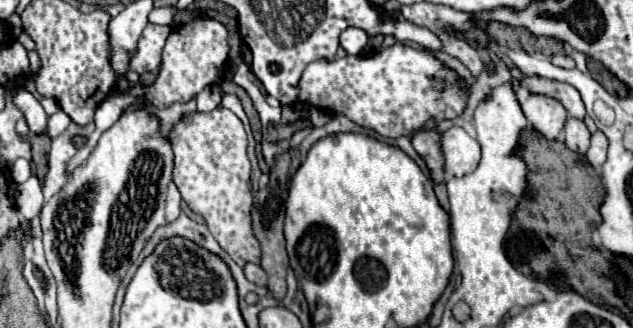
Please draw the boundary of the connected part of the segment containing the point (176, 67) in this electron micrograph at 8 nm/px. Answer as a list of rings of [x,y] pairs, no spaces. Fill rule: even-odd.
[[[214,19],[190,21],[170,33],[164,53],[162,53],[160,75],[154,85],[142,87],[138,81],[138,75],[128,73],[128,81],[132,83],[130,93],[146,95],[144,103],[150,103],[154,107],[168,107],[176,101],[188,101],[190,97],[196,97],[196,93],[202,91],[202,87],[220,83],[226,59],[228,59],[228,31],[226,31],[226,27]]]

